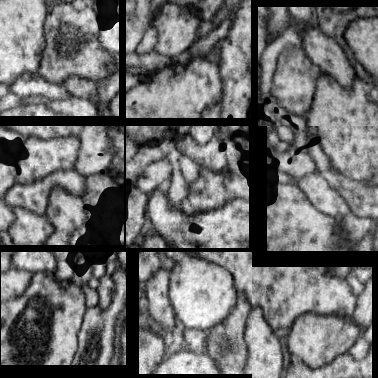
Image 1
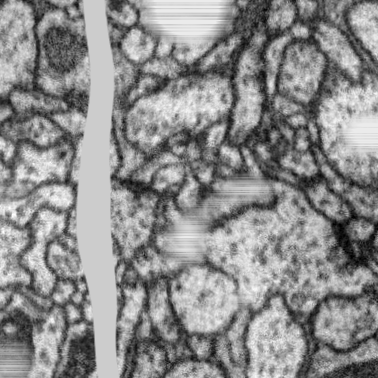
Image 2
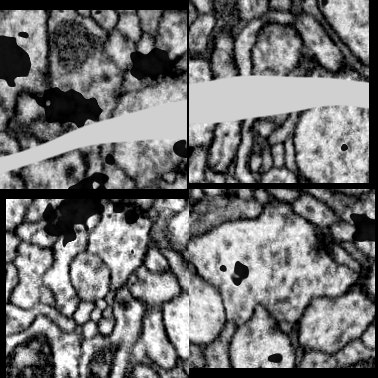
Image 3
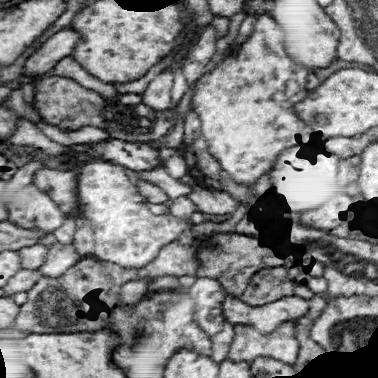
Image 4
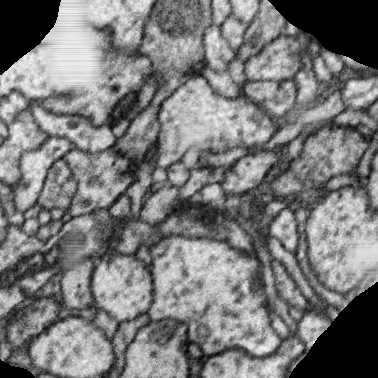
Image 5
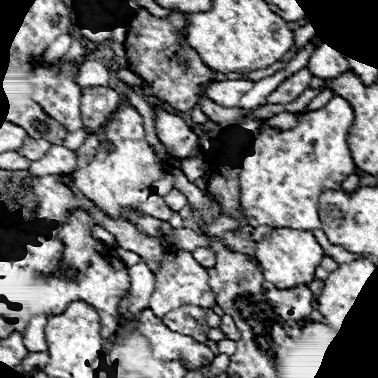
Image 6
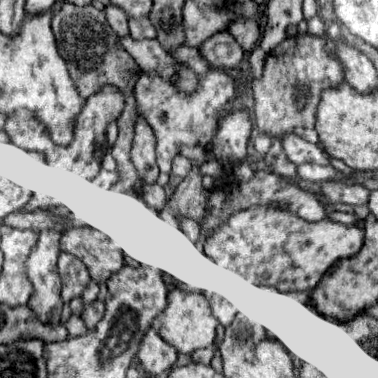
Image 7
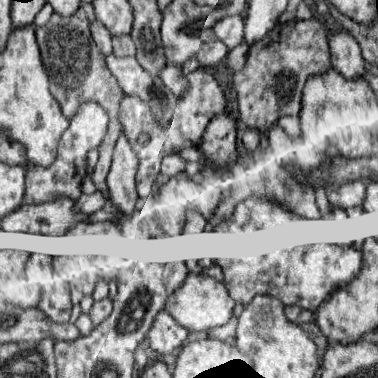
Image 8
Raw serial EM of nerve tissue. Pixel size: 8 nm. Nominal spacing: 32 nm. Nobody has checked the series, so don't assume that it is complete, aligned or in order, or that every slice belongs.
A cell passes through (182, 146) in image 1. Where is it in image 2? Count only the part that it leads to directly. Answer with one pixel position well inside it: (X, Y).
(230, 155)

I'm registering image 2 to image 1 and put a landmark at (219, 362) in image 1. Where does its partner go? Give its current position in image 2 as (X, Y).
(221, 367)

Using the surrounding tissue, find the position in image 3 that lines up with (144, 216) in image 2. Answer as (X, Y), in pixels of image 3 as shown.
(139, 236)

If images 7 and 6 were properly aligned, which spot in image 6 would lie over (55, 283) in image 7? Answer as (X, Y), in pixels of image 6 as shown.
(185, 341)

